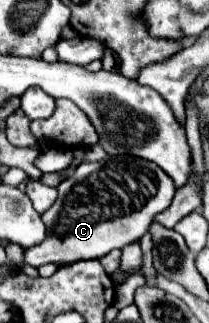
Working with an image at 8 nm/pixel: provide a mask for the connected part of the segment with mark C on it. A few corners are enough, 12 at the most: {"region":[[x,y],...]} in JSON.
{"region":[[83,162],[41,214],[35,268],[137,242],[175,196],[157,164]]}

